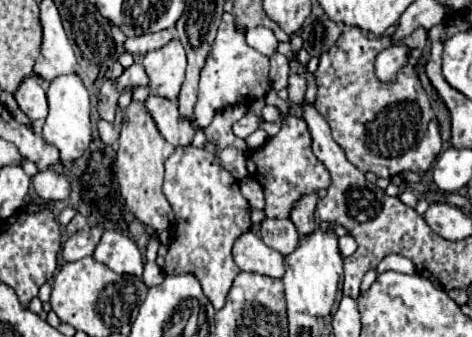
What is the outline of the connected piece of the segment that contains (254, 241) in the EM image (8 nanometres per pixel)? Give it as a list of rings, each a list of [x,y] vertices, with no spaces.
[[[254,232],[242,234],[232,248],[234,262],[244,272],[264,274],[270,278],[282,278],[284,276],[284,256],[272,248],[268,248],[260,236]]]

